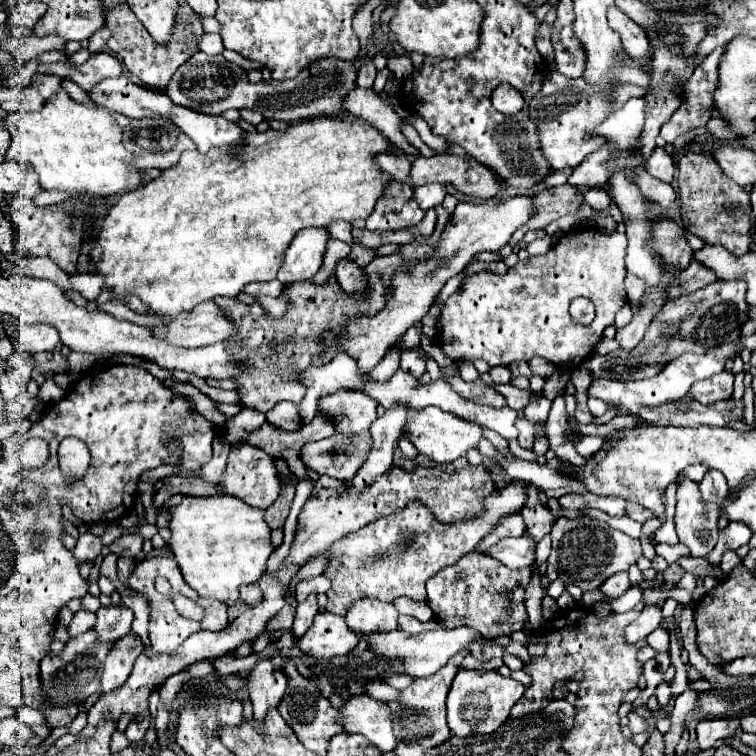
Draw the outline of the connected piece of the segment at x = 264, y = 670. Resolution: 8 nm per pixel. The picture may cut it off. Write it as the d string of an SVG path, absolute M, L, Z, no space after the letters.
M262 659L254 669L248 673L248 693L254 705L254 717L258 721L264 719L268 707L278 705L284 691L286 691L286 675L282 669L276 669L270 659Z

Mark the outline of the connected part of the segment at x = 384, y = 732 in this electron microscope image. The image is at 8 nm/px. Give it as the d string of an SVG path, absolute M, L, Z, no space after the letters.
M366 693L352 695L338 711L338 721L346 733L364 735L380 751L392 751L396 747L392 731L394 717L384 701L376 701Z

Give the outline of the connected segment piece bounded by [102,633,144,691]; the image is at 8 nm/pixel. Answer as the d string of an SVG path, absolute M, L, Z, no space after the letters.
M128 633L122 639L118 639L104 663L102 691L112 691L120 687L130 677L132 665L142 651L144 651L144 645L136 633Z

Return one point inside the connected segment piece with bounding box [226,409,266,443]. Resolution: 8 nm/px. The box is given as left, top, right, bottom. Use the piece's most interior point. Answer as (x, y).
(248, 420)

